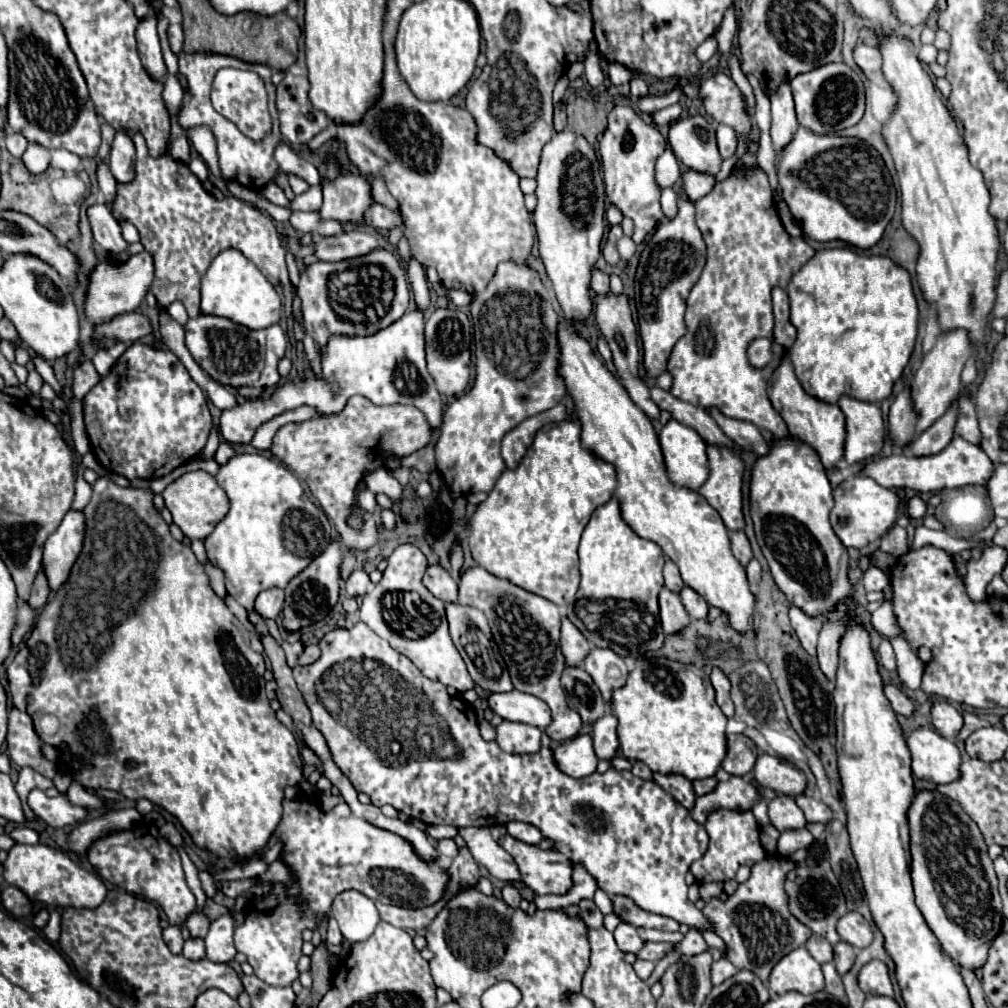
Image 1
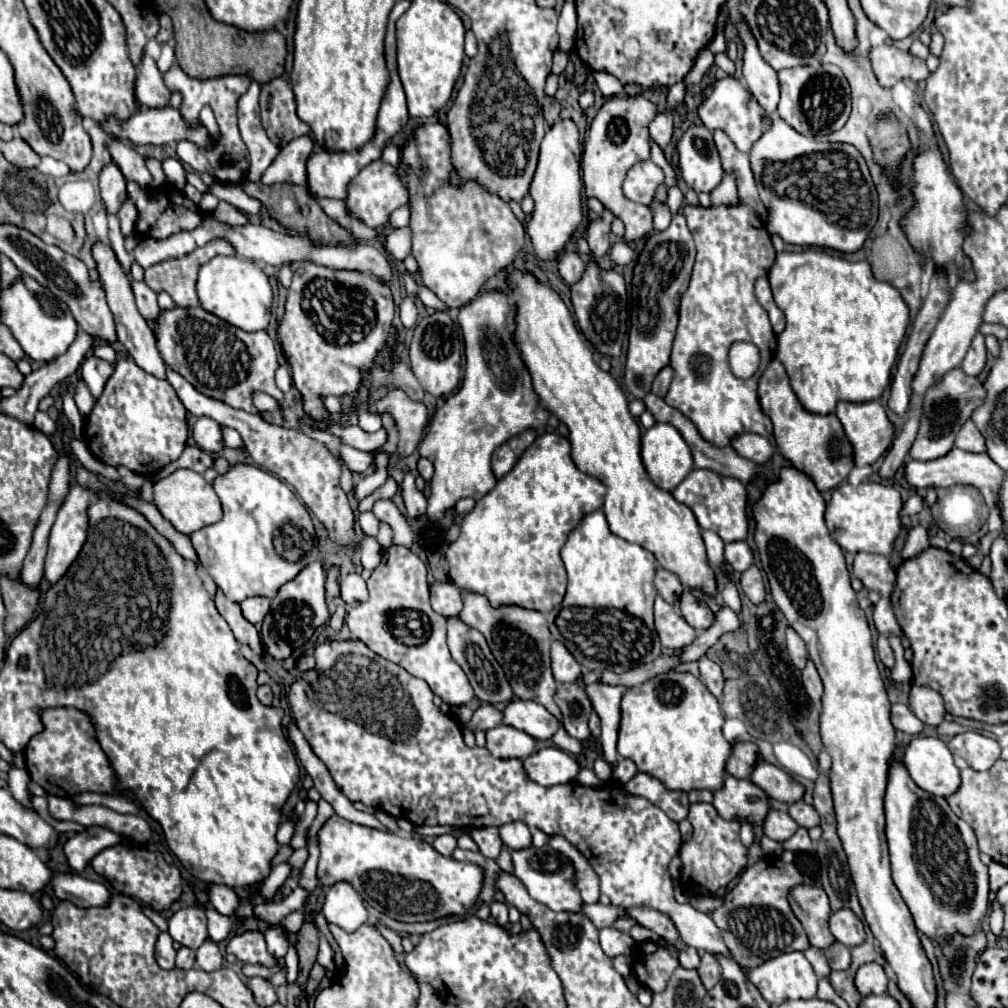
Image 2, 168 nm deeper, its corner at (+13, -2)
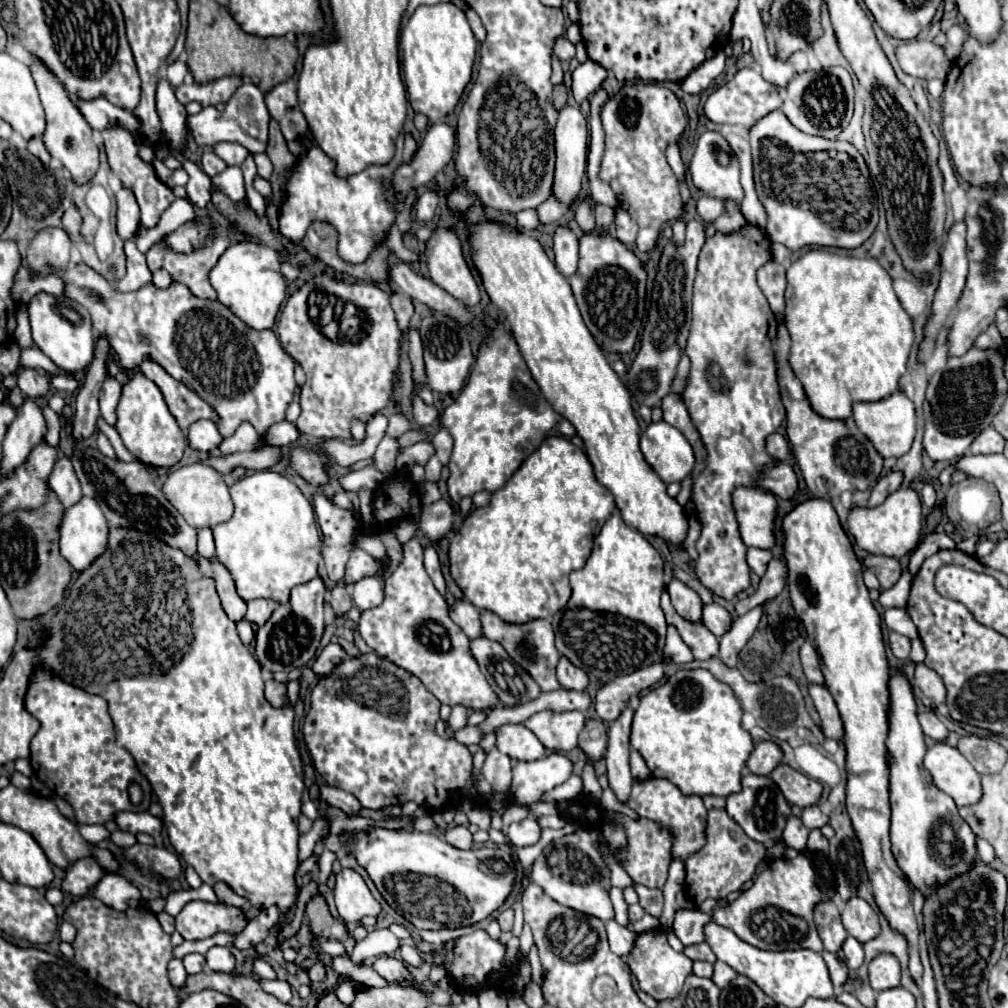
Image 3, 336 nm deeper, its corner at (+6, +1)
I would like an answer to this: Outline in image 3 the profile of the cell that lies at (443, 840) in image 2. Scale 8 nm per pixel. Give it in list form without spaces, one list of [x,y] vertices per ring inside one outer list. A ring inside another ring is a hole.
[[[452,827],[446,831],[444,841],[450,843],[456,849],[472,849],[474,841],[472,841],[472,833],[466,827]]]

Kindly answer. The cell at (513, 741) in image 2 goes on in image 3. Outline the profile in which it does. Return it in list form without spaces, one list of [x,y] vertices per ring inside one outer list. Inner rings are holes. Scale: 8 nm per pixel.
[[[502,725],[496,729],[496,747],[518,761],[534,761],[546,755],[546,747],[524,725]]]

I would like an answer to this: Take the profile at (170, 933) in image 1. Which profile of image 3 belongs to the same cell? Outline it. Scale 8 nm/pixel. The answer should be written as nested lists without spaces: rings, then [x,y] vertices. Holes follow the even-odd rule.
[[[170,959],[170,963],[168,963],[168,975],[170,975],[172,985],[180,987],[180,985],[184,985],[184,979],[186,979],[188,973],[186,973],[186,969],[184,969],[184,965],[182,965],[180,959]]]

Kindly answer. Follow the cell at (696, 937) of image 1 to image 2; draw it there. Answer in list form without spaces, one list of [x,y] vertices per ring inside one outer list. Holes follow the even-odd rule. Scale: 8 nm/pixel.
[[[685,948],[685,950],[681,950],[679,952],[679,962],[681,962],[681,966],[683,968],[693,968],[693,970],[697,970],[699,968],[699,954],[697,954],[697,950],[695,948]]]

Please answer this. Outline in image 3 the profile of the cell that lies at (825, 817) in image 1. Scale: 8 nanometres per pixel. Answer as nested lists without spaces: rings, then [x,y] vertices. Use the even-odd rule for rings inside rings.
[[[810,805],[810,807],[804,807],[802,809],[802,815],[800,815],[802,823],[808,827],[808,829],[820,829],[822,825],[828,823],[828,815],[824,815],[820,811],[818,805]]]

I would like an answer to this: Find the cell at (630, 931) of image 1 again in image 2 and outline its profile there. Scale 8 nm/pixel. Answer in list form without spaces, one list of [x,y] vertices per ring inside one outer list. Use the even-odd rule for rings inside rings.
[[[601,928],[599,930],[599,942],[603,952],[609,958],[615,958],[619,954],[631,954],[633,952],[633,938],[625,932],[619,932],[617,928]]]

